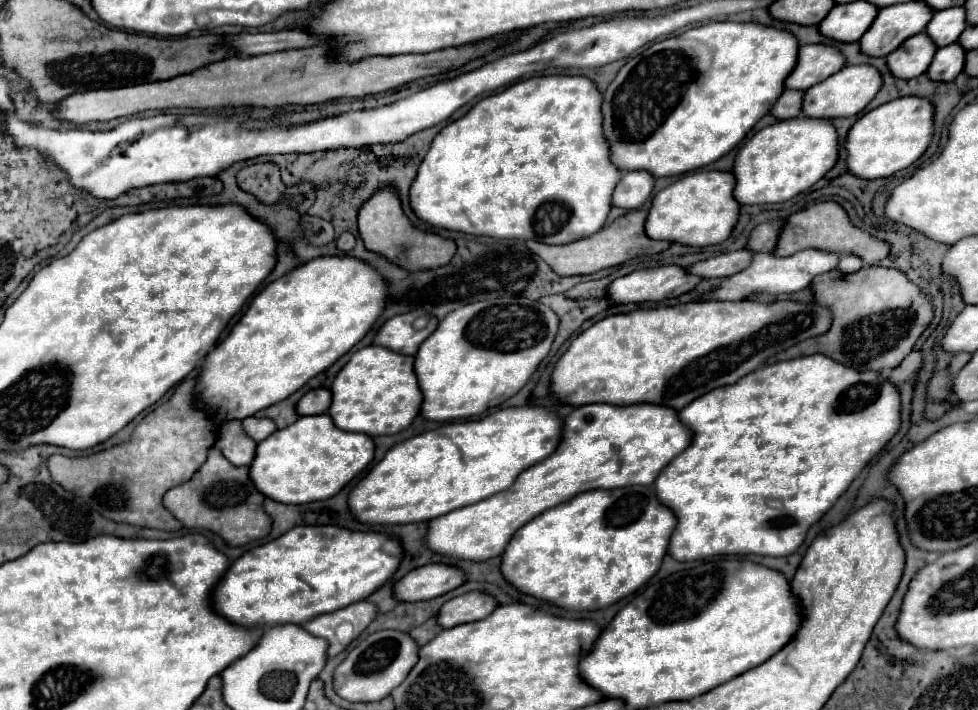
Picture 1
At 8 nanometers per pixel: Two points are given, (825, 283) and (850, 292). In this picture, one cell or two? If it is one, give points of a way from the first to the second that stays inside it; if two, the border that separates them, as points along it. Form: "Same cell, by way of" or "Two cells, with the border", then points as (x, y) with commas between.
Same cell, by way of (837, 287)

